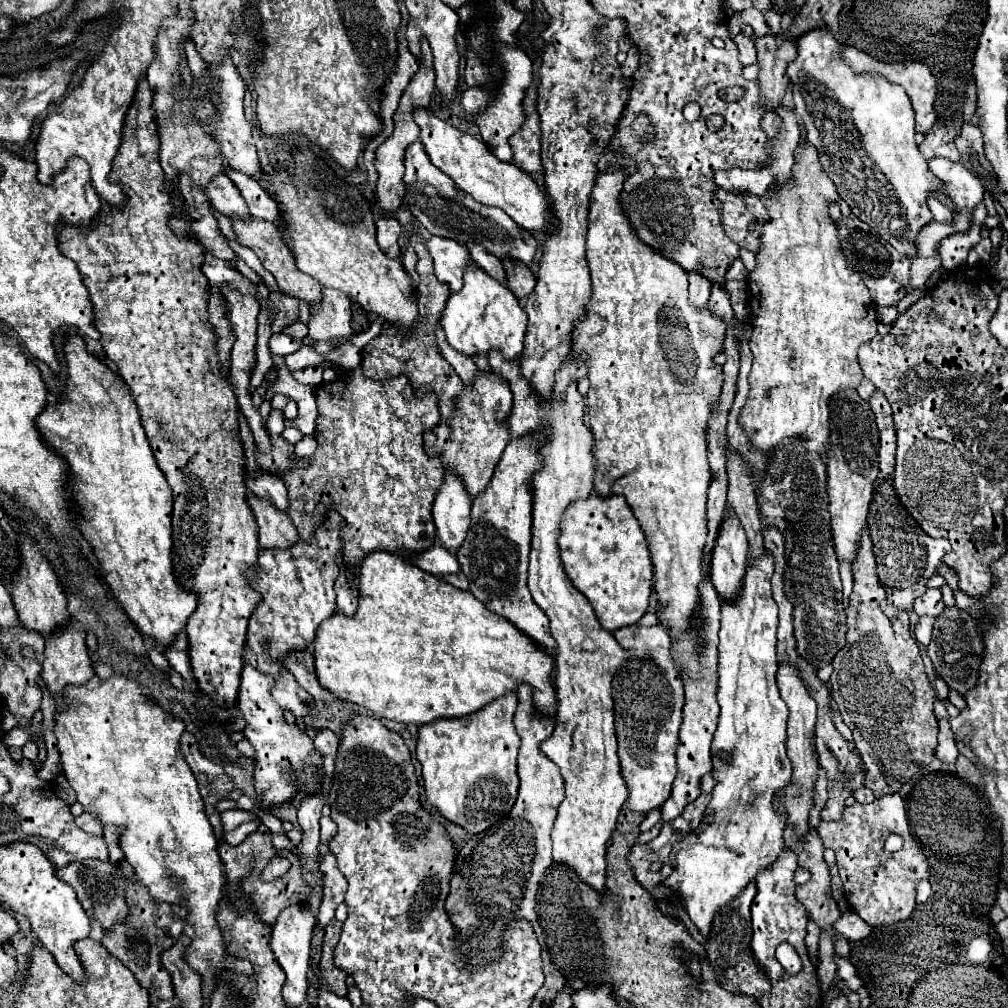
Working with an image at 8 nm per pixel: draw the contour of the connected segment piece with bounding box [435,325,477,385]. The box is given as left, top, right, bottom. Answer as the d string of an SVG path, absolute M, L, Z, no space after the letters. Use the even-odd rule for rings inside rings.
M441 325L435 327L435 339L437 339L437 349L439 349L441 357L445 361L449 361L453 365L453 369L457 371L457 375L461 377L461 381L469 385L471 379L473 379L473 375L475 375L475 371L477 371L477 365L473 363L473 359L471 357L463 357L463 353L451 349L451 345L445 339L445 333L443 333Z

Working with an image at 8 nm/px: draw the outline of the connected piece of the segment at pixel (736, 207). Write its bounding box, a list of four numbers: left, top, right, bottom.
[715,187,769,253]

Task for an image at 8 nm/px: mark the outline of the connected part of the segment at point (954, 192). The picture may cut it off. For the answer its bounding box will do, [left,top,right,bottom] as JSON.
[927,157,985,211]

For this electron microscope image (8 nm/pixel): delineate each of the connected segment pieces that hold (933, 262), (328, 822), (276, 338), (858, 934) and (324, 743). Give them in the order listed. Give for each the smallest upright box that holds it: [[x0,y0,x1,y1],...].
[[911,251,941,289],[321,817,337,843],[269,333,301,357],[835,911,871,941],[313,727,339,757]]

